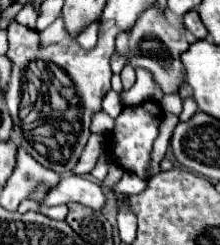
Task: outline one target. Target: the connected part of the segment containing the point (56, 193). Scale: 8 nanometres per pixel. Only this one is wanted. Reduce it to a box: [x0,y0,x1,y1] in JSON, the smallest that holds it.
[19,173,105,211]

